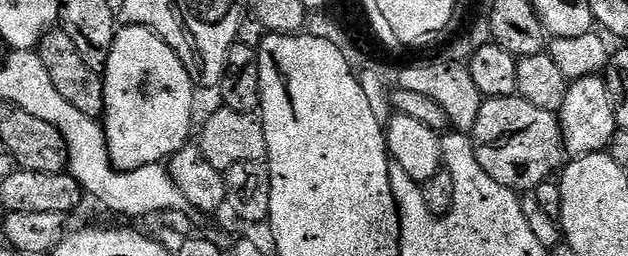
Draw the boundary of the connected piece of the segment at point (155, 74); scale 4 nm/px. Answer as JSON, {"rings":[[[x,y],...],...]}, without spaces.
{"rings":[[[125,25],[118,30],[117,36],[113,38],[111,45],[111,53],[107,57],[107,65],[103,72],[103,82],[105,84],[105,114],[103,116],[103,126],[105,128],[105,140],[107,141],[107,149],[109,157],[114,167],[120,171],[134,171],[135,169],[143,169],[143,165],[151,165],[152,163],[164,164],[179,149],[183,149],[189,142],[189,134],[194,134],[195,123],[193,127],[193,91],[195,92],[195,84],[193,78],[187,73],[187,69],[183,65],[183,61],[179,61],[179,57],[175,53],[175,49],[171,49],[171,45],[167,45],[167,41],[163,41],[154,31],[146,27],[134,27]]]}

